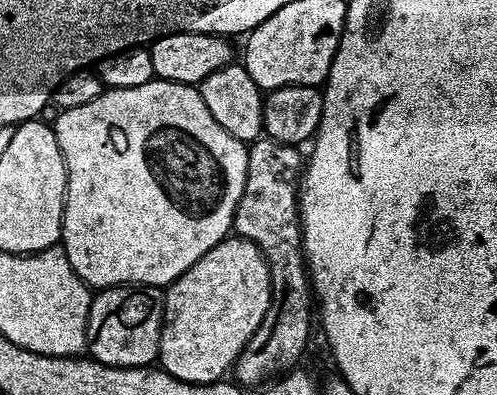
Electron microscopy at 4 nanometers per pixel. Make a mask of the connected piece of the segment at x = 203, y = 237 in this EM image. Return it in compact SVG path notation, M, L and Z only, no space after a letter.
M153 78L145 85L136 85L134 89L104 89L101 97L88 101L85 105L77 105L77 109L65 109L53 125L57 145L63 154L67 166L67 200L63 210L63 237L61 246L69 257L69 265L79 274L84 283L92 289L118 287L120 285L146 285L148 287L166 288L185 269L189 269L213 245L232 234L235 221L235 210L241 201L241 193L247 180L247 149L233 133L225 133L221 125L217 125L213 113L201 101L198 86L189 83L174 83L164 79Z

